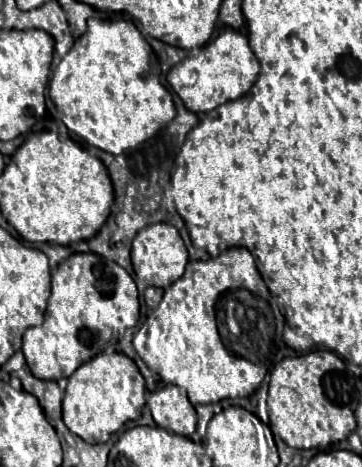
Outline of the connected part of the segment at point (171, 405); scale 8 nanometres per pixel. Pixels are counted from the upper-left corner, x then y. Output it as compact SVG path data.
M165 386L147 394L147 406L157 426L181 436L191 436L197 430L195 406L187 400L179 386Z

